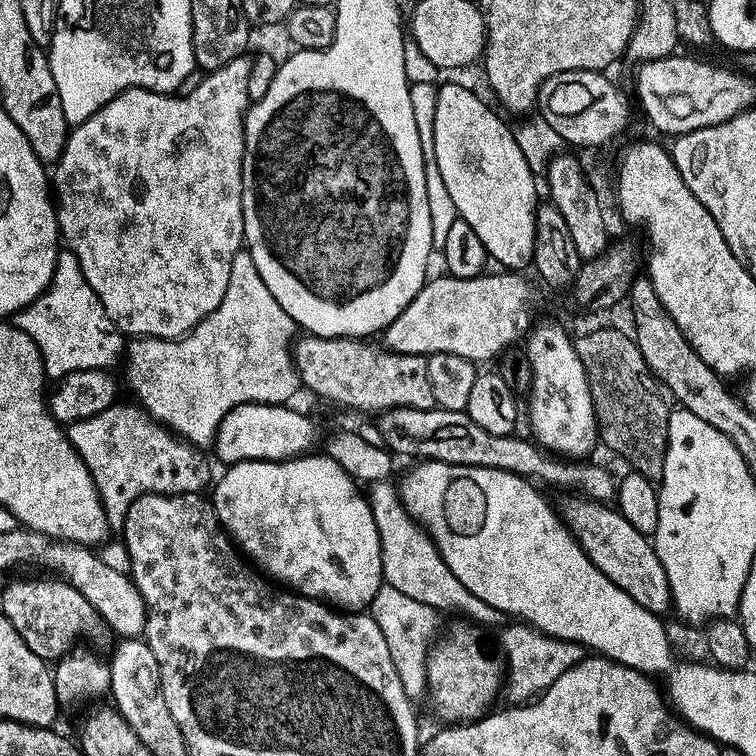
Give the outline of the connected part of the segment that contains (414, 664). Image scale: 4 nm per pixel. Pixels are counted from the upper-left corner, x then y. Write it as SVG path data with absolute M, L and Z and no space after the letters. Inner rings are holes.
M382 587L370 609L372 619L378 622L382 634L386 634L386 646L390 646L390 658L394 658L394 670L402 678L402 686L412 701L420 702L429 691L428 654L437 639L441 613L422 602L414 602L408 595L390 587Z

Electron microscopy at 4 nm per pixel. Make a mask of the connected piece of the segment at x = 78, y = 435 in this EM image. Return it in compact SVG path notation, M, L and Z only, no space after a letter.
M115 405L92 419L84 420L80 424L69 427L68 437L80 459L84 460L91 476L99 490L103 502L104 512L108 516L111 529L123 529L125 518L129 514L130 506L138 498L147 495L154 496L184 496L199 495L210 482L210 472L203 456L193 445L183 441L175 433L171 433L137 405Z

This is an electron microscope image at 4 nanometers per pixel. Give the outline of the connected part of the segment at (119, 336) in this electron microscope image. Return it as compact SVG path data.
M67 250L61 251L51 286L29 308L17 312L14 323L18 330L30 334L44 359L45 373L56 382L82 370L115 369L115 364L126 356L125 335L107 316L90 282L86 282L78 258Z

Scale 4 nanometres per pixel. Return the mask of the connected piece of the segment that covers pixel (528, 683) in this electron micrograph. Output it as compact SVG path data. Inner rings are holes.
M523 622L513 623L507 631L501 631L498 638L504 643L503 655L506 657L506 696L512 702L532 702L547 692L564 672L568 672L585 659L585 649L579 644L565 644L554 640L538 631L530 631L529 625ZM528 632L530 633L528 636Z

